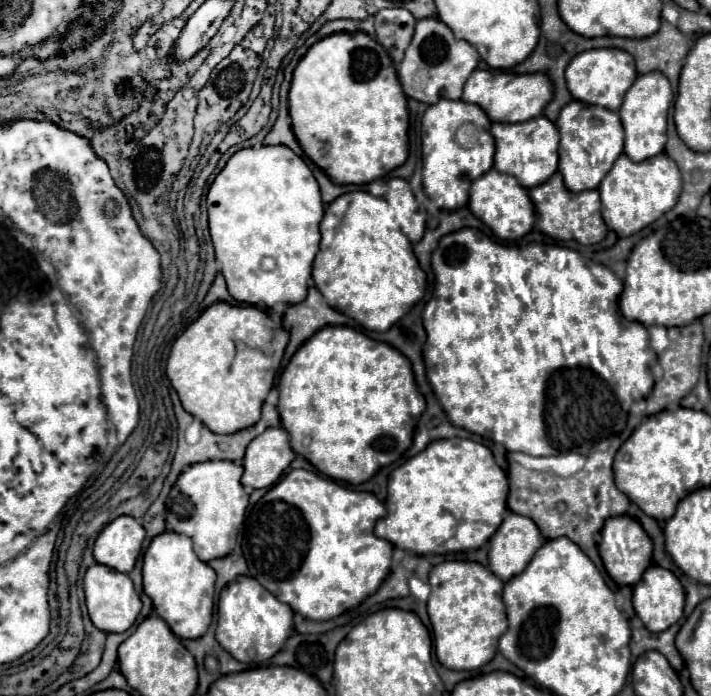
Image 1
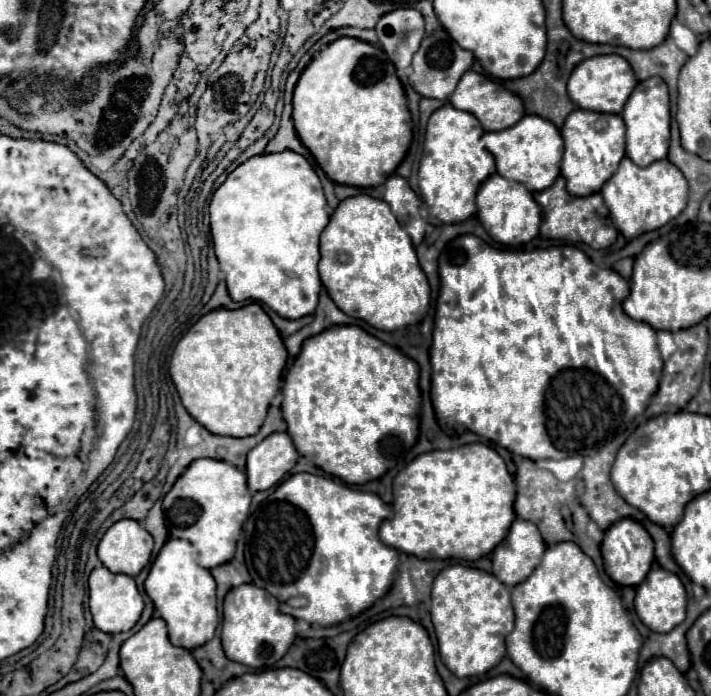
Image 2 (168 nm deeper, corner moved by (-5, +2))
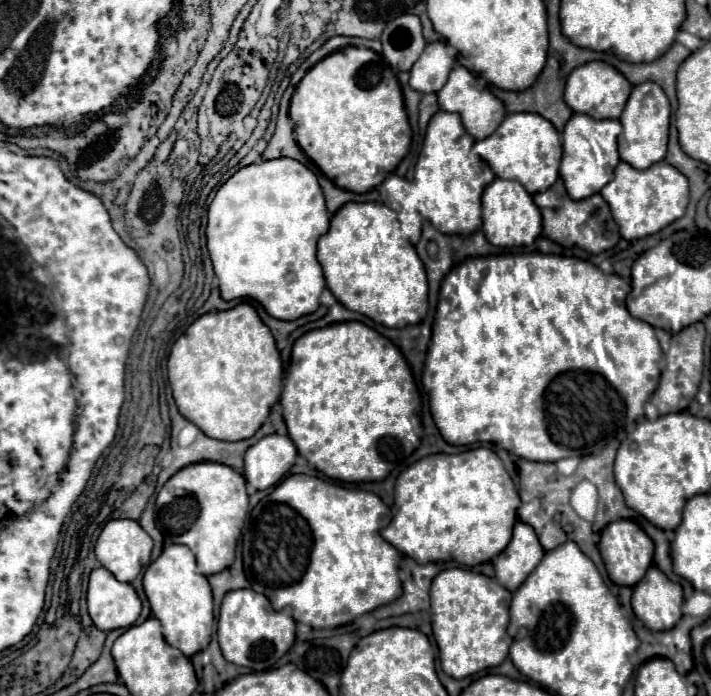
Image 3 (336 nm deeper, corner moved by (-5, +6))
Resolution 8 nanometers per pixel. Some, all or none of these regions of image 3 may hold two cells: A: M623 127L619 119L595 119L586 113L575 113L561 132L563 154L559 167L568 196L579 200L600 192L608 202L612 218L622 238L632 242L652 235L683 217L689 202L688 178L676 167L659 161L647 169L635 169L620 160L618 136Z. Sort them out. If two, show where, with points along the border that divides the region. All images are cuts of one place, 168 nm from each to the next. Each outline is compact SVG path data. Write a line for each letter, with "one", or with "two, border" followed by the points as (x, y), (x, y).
A: two, border (621, 161), (613, 170), (612, 178), (598, 191)

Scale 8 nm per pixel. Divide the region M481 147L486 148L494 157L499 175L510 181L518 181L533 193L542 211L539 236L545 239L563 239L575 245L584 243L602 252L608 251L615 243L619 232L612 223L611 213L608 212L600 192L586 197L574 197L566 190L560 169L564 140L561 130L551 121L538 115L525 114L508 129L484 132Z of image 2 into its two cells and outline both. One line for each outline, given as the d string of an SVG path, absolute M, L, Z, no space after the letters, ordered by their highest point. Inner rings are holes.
M525 114L512 127L501 131L484 132L481 147L494 157L496 171L510 181L518 181L526 189L544 191L561 176L561 162L564 155L564 140L561 130L551 121L538 115Z
M559 176L554 184L544 191L534 192L536 203L540 205L542 211L542 222L540 224L540 234L542 238L565 240L567 243L580 245L584 243L590 245L592 249L608 251L615 243L619 232L612 223L611 213L600 192L586 197L574 197L566 190L565 180Z

